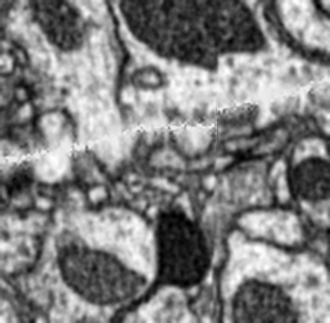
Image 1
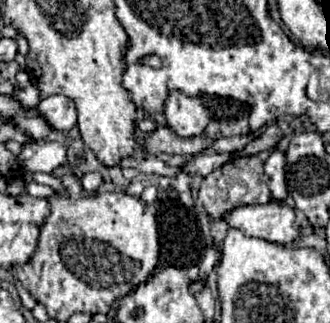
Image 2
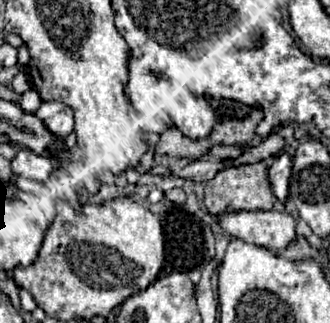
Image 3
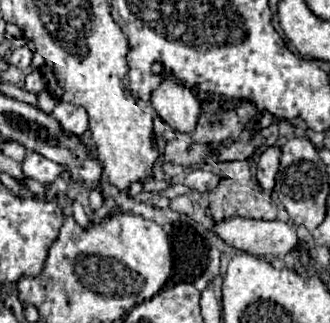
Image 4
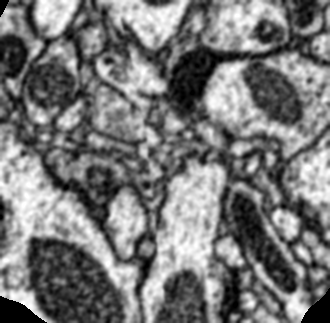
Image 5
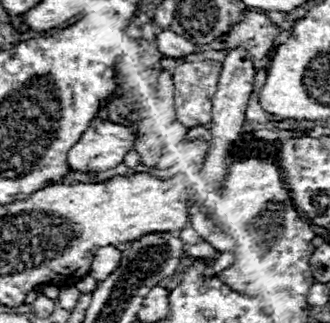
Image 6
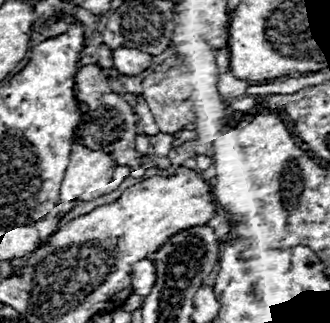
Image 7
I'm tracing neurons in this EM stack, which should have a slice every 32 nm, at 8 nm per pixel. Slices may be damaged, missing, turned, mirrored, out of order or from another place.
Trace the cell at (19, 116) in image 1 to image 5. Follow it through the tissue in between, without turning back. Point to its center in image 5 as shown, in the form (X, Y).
(245, 279)

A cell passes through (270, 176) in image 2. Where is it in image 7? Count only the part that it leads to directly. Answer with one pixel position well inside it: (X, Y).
(133, 61)

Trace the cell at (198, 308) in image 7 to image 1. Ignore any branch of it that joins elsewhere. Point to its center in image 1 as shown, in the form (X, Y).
(59, 169)

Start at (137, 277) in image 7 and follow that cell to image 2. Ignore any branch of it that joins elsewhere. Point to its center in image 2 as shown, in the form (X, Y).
(58, 112)

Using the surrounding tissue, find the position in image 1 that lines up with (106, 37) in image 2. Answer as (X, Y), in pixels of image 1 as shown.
(106, 53)

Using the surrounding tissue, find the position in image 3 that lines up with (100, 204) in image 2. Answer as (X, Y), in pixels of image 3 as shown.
(104, 206)

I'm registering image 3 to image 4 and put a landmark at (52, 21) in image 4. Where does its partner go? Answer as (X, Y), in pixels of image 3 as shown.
(56, 32)

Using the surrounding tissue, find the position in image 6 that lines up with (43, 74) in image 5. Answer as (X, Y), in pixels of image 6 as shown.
(205, 3)

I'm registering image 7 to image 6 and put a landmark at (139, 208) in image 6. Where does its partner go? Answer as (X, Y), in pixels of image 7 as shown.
(161, 215)

